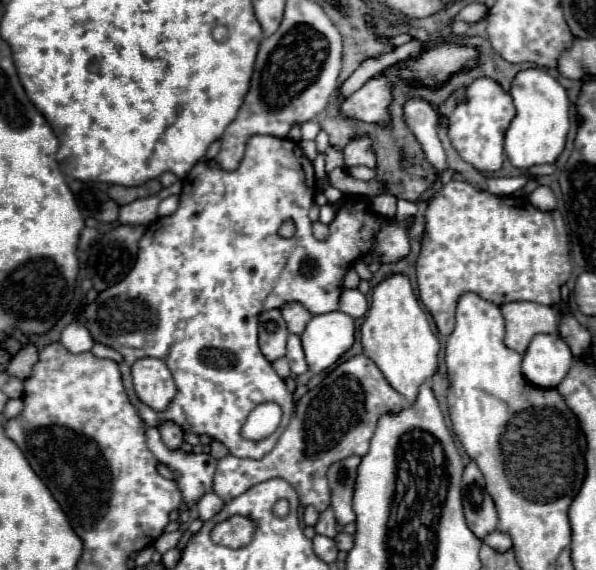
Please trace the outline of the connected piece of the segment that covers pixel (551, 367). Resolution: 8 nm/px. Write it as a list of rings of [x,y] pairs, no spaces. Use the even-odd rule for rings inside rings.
[[[558,334],[532,338],[522,360],[522,374],[534,386],[556,388],[572,364],[572,352]]]

